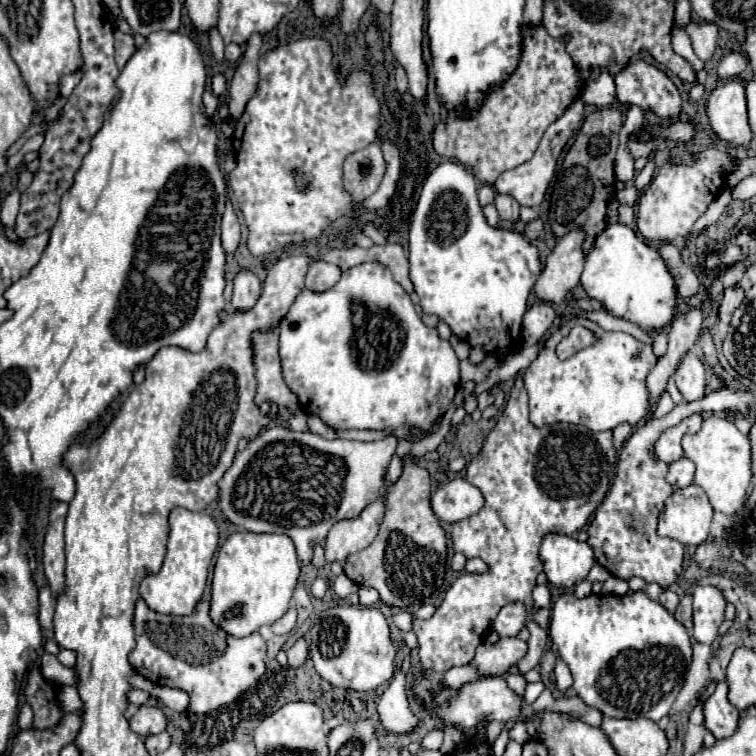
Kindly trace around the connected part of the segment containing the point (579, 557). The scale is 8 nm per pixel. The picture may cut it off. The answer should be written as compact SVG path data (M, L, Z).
M547 534L539 556L549 584L557 588L571 588L583 582L595 564L593 550L587 542L577 542L561 534Z

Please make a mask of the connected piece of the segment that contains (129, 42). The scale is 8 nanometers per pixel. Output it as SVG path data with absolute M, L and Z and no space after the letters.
M115 30L115 62L117 62L117 68L123 68L135 50L137 48L135 48L133 38L129 34Z

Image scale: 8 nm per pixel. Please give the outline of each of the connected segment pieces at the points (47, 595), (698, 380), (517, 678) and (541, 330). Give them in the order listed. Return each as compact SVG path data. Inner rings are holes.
M45 584L39 592L39 622L43 628L51 628L53 626L53 592L49 588L49 584Z
M689 350L681 358L673 378L675 378L679 392L683 394L687 402L699 400L701 396L705 396L705 366L695 354L695 350Z
M509 673L506 677L506 682L511 690L523 698L527 682L522 674Z
M535 302L523 316L523 328L521 328L523 344L533 346L541 342L553 328L555 318L557 314L549 302Z

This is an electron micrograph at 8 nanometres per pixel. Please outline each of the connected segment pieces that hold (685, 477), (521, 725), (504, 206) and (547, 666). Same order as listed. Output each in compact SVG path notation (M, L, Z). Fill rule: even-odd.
M679 458L677 462L669 464L667 482L675 488L685 488L693 482L693 474L695 474L695 464L687 458Z
M515 722L515 726L509 730L509 738L515 740L515 742L519 742L519 744L525 744L531 738L529 732L527 732L525 722Z
M497 194L495 196L495 206L497 206L497 212L499 212L501 220L519 222L519 204L517 204L515 198L505 196L505 194Z
M545 652L543 660L541 660L541 680L543 680L545 688L549 688L549 690L555 690L553 666L555 666L555 654L553 652Z

